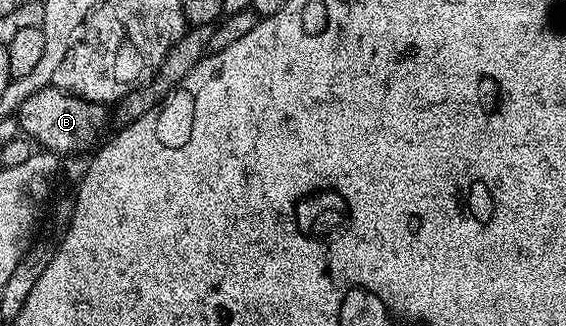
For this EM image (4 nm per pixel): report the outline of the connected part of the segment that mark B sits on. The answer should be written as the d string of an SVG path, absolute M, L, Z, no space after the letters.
M51 85L40 89L40 93L32 93L32 97L28 97L28 101L24 101L24 105L18 107L16 118L23 136L31 135L42 146L39 148L65 157L73 151L93 152L103 142L106 111L107 108L103 104L82 99Z

